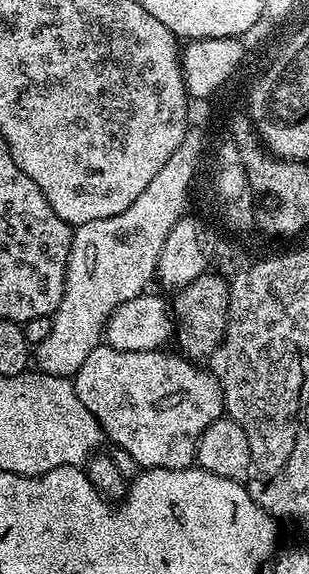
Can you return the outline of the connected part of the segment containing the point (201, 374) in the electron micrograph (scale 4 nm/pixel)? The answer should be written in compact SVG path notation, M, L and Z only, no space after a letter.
M101 343L98 347L94 347L94 351L90 351L90 356L86 358L86 363L82 363L82 367L78 367L76 376L71 378L71 383L76 389L78 399L82 399L82 405L86 407L86 411L90 411L90 415L94 415L94 419L100 425L101 431L105 438L110 442L113 441L126 456L132 461L140 464L141 470L145 469L186 469L195 462L196 459L196 443L200 440L200 436L206 431L206 427L210 427L210 423L214 423L219 417L225 416L224 411L224 390L222 381L219 376L216 377L212 373L207 373L197 362L188 360L187 357L179 352L173 351L168 353L164 349L151 349L150 351L124 351L116 349L113 345Z

